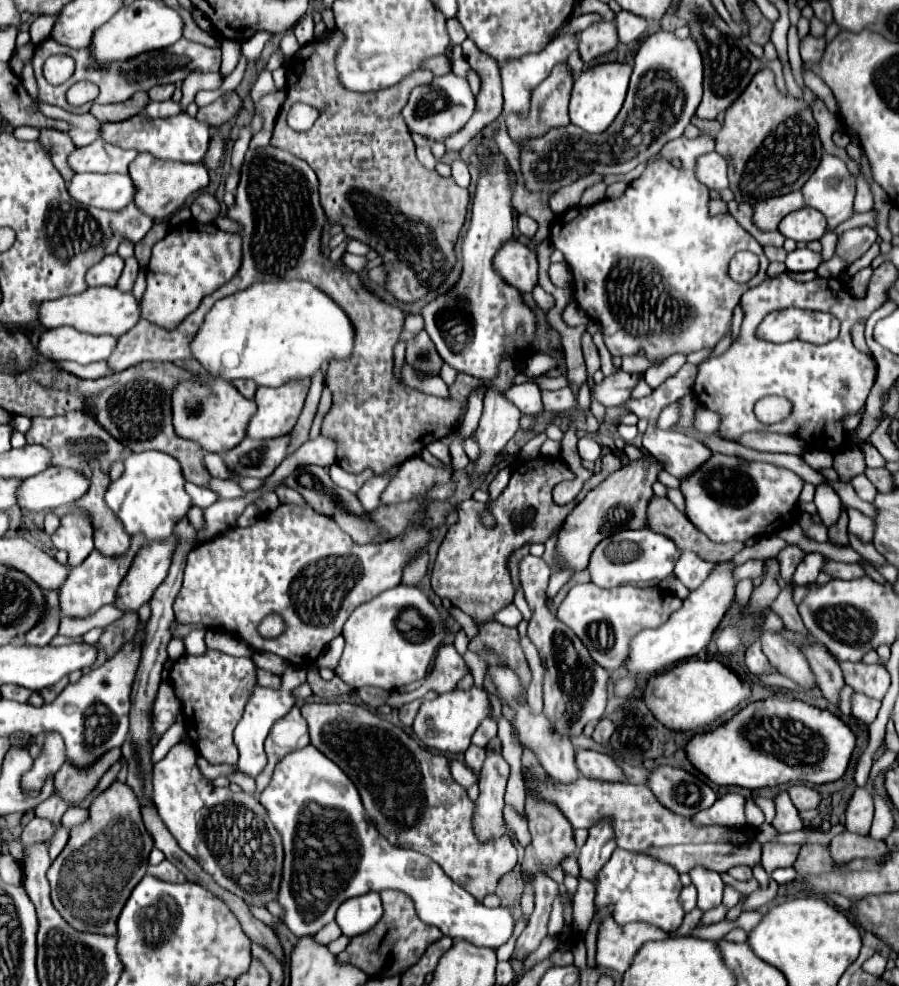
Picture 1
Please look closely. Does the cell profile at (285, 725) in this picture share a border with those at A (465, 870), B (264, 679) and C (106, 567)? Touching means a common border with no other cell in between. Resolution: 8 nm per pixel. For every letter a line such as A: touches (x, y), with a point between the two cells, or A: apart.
A: touches (306, 723)
B: apart
C: apart

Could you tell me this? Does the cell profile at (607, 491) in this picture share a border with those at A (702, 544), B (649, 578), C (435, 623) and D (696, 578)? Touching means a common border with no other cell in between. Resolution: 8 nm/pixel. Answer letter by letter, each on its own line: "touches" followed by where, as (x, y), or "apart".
A: touches (646, 511)
B: touches (610, 536)
C: apart
D: apart

